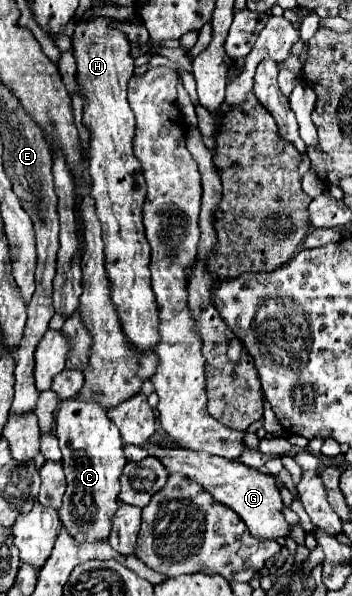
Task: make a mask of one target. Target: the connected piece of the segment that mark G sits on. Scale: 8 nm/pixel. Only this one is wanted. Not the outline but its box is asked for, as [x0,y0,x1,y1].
[145,443,291,541]

